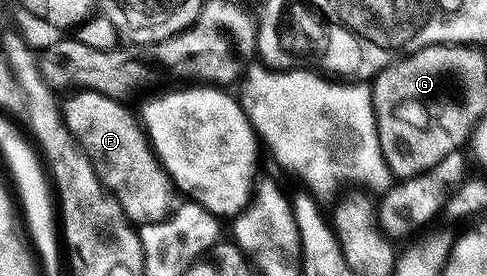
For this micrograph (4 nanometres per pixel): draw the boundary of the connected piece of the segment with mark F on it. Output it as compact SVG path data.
M78 89L63 98L62 112L66 127L91 159L100 182L108 188L129 221L137 226L162 221L177 204L177 190L157 159L137 118L123 100L107 97L93 89Z

